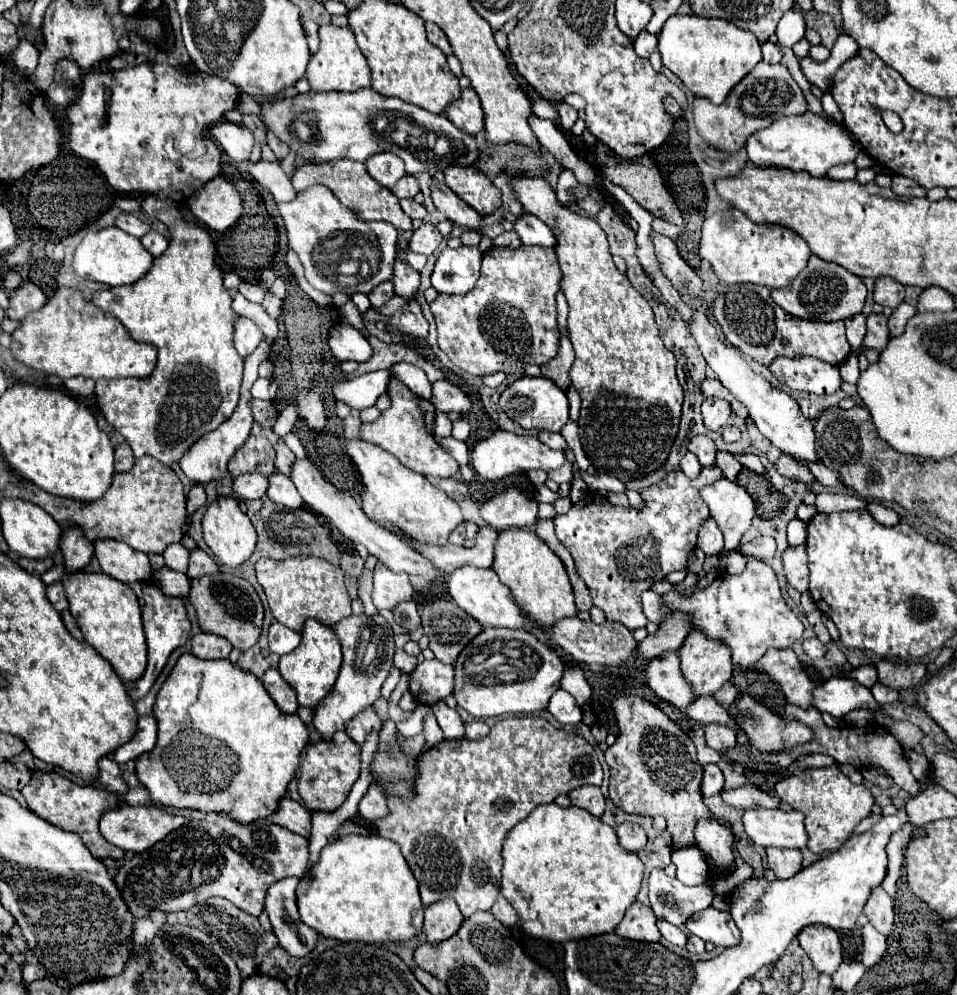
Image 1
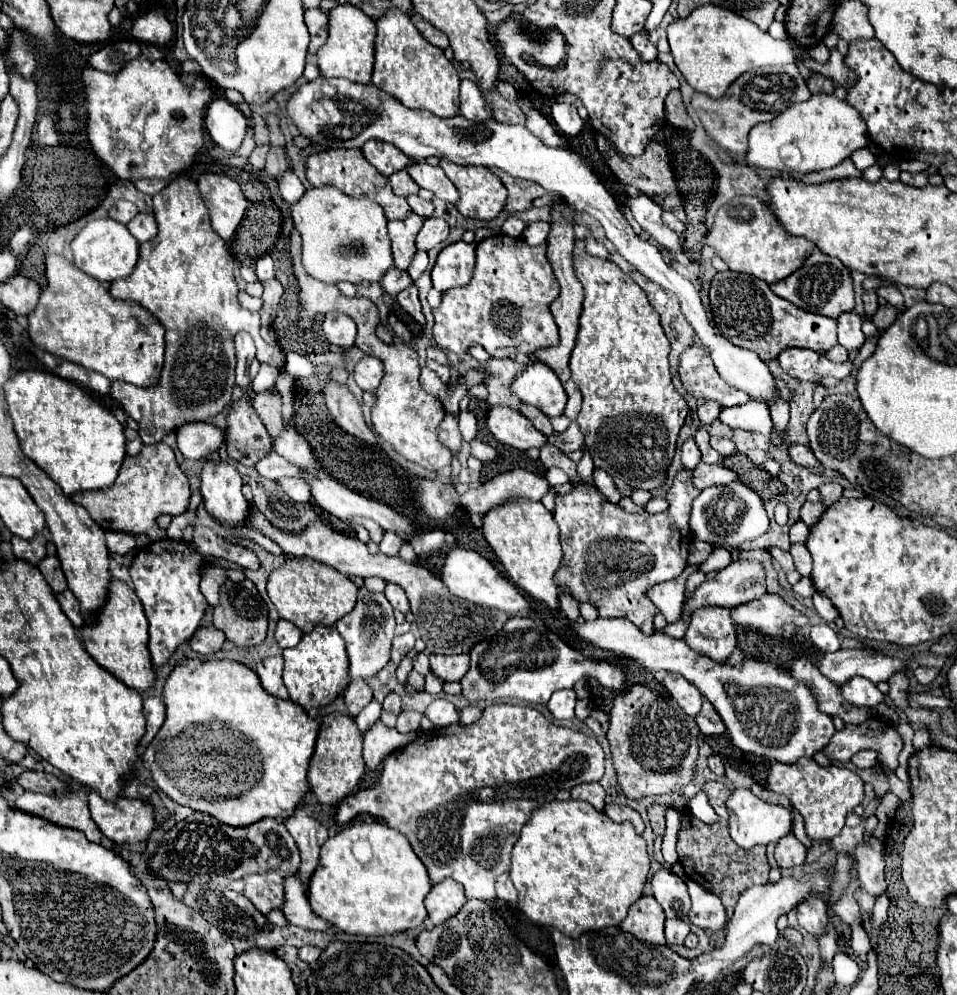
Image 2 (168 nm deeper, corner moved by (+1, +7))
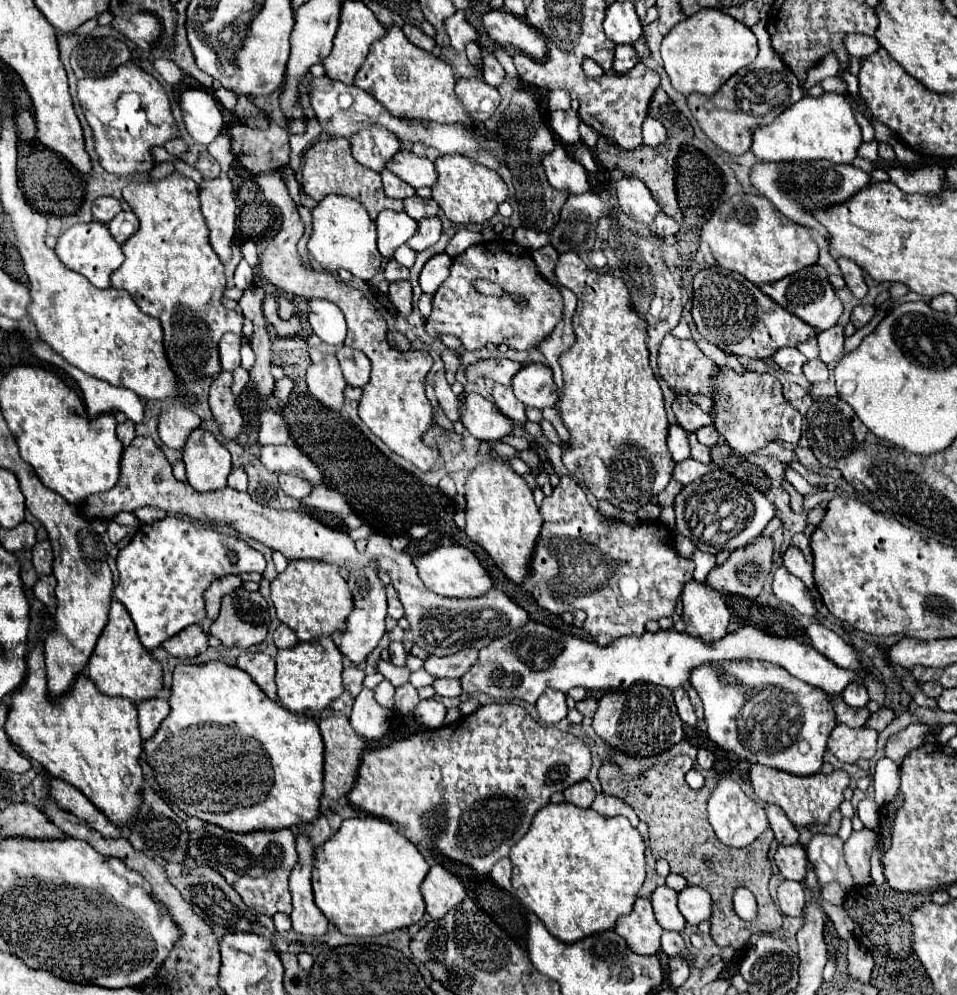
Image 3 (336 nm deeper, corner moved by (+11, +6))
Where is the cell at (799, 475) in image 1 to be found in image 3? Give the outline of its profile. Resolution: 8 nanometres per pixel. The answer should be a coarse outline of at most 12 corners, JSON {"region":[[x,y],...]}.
{"region":[[796,447],[796,459],[806,469],[820,473],[820,463],[810,449]]}

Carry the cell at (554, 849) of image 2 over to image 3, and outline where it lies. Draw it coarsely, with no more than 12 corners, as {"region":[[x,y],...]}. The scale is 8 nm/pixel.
{"region":[[548,803],[512,887],[564,943],[614,929],[644,883],[628,819]]}

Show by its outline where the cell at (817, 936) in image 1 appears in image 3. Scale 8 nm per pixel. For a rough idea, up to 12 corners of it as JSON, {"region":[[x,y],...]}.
{"region":[[798,881],[778,887],[784,915],[802,917],[806,893]]}

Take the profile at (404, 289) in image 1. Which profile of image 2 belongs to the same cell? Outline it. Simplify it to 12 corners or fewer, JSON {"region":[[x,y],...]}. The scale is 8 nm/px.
{"region":[[424,218],[388,222],[394,266],[406,270]]}

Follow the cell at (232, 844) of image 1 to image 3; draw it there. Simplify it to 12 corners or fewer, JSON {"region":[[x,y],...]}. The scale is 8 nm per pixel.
{"region":[[190,827],[186,851],[250,909],[290,915],[290,829]]}

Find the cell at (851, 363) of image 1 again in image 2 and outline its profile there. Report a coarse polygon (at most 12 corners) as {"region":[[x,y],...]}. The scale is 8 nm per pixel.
{"region":[[840,344],[826,350],[832,362],[846,362],[848,352]]}

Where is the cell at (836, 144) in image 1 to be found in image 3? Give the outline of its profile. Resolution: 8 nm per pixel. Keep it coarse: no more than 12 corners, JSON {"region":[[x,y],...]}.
{"region":[[844,95],[752,129],[760,161],[850,163],[862,143]]}

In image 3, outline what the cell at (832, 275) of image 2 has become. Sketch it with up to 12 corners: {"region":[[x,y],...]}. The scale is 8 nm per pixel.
{"region":[[820,263],[760,285],[818,331],[844,311]]}

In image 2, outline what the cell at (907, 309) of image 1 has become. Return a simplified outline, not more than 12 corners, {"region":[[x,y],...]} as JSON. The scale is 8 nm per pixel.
{"region":[[890,304],[878,306],[872,322],[886,330],[896,320],[898,310]]}

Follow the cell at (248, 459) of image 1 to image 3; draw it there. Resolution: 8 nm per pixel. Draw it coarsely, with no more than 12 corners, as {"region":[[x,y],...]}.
{"region":[[232,373],[210,387],[210,411],[226,439],[238,439],[244,415],[230,391]]}

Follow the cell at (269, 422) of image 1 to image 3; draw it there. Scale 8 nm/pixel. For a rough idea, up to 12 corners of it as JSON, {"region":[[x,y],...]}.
{"region":[[234,333],[220,339],[220,361],[224,371],[240,367],[242,339]]}

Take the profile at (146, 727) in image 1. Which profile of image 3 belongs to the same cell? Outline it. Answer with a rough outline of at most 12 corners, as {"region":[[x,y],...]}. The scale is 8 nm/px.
{"region":[[166,695],[138,703],[142,741],[170,713]]}

